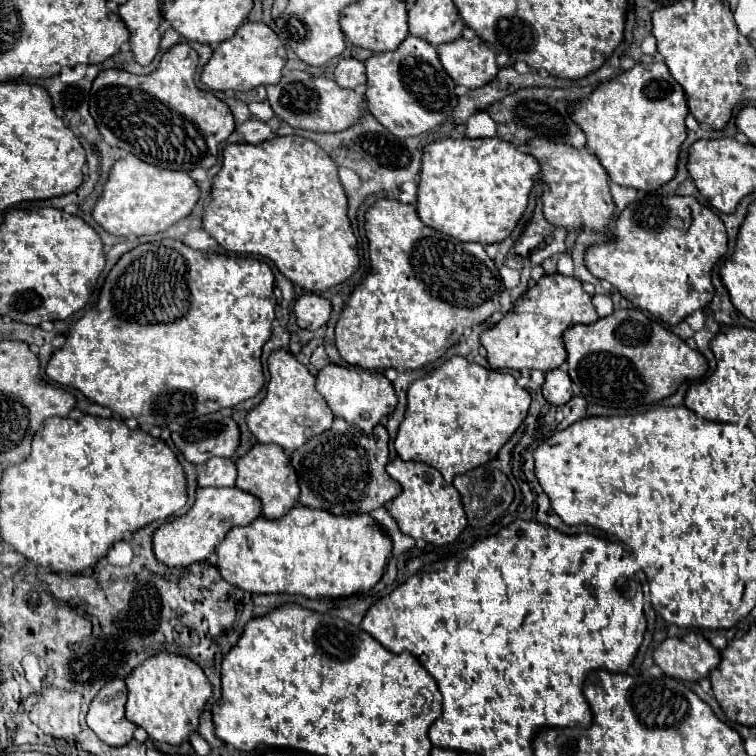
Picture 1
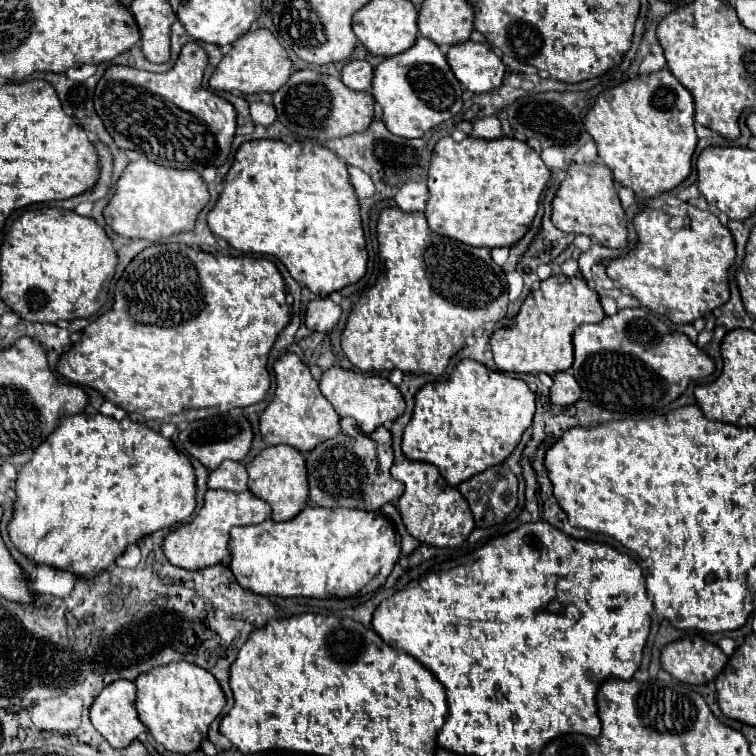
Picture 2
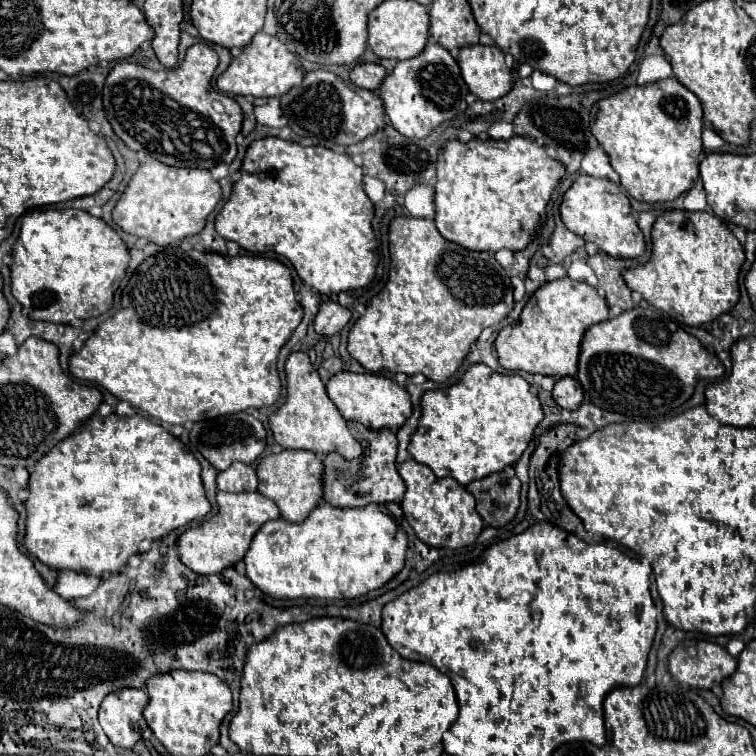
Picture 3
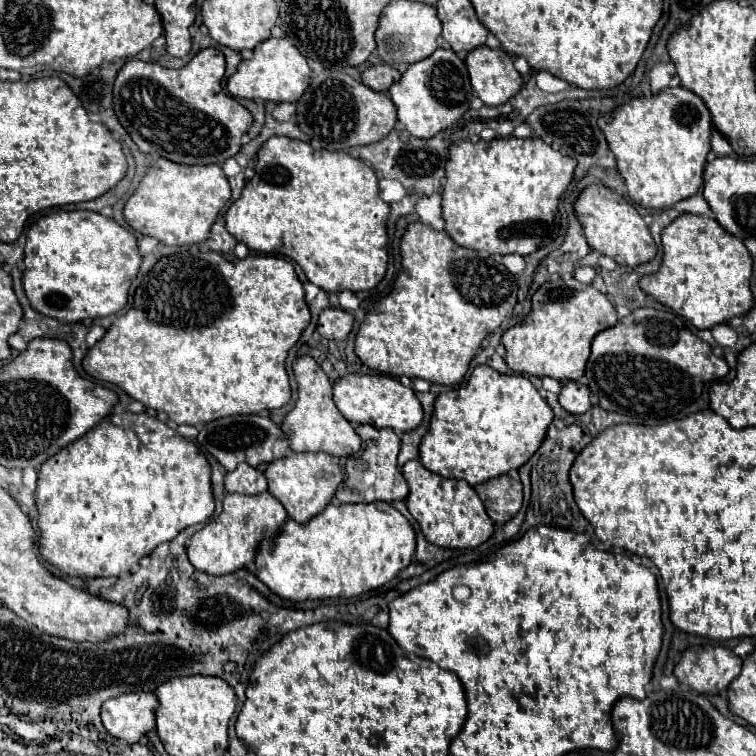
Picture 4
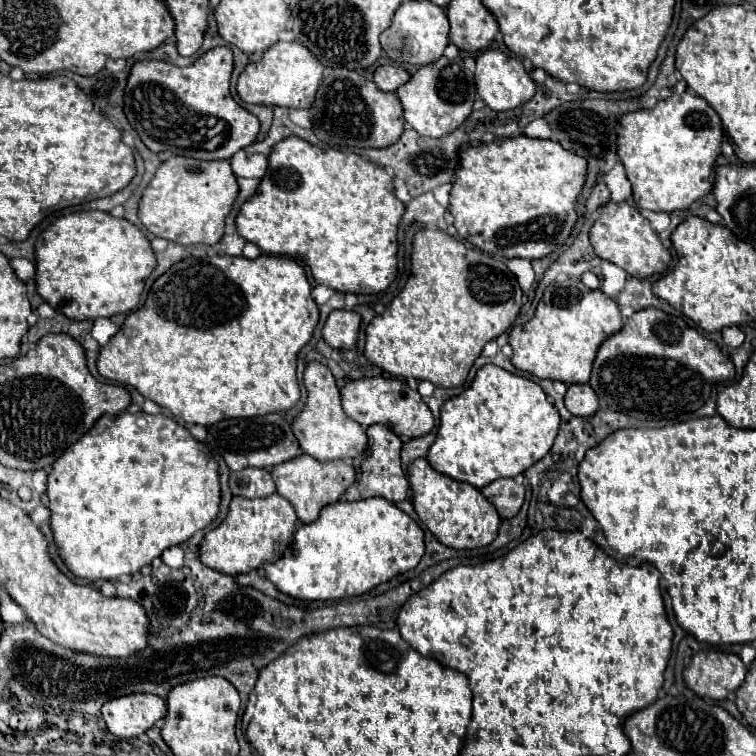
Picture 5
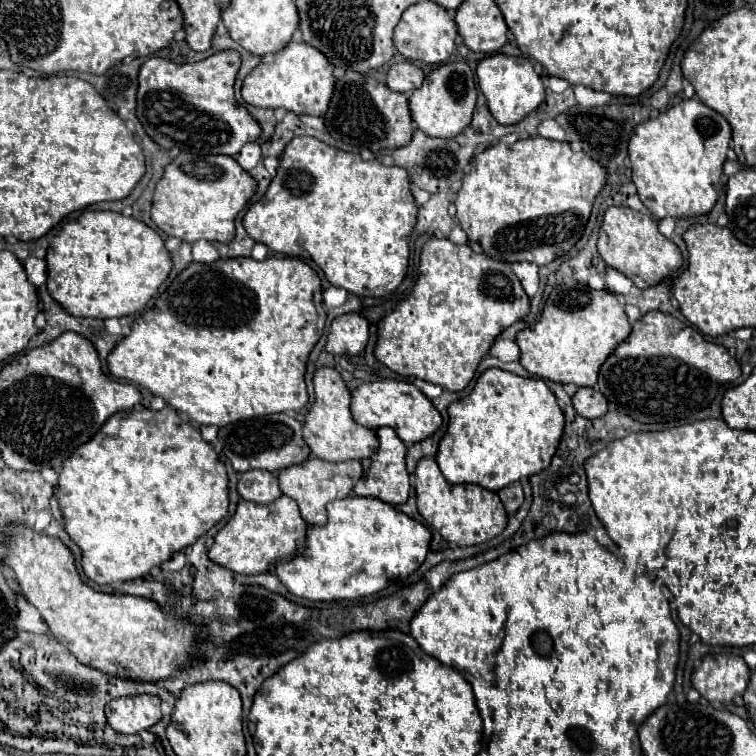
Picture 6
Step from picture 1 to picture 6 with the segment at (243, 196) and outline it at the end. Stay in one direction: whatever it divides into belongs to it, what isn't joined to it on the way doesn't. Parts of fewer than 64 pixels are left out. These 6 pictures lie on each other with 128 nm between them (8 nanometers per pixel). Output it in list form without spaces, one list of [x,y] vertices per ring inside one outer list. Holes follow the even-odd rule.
[[[302,136],[286,146],[280,168],[272,178],[266,196],[248,208],[244,228],[256,242],[264,242],[278,254],[302,258],[306,248],[306,254],[322,268],[332,286],[344,288],[356,296],[378,298],[394,292],[406,278],[410,236],[416,220],[418,204],[404,168],[388,168],[378,160],[364,160],[360,154],[344,152],[316,138]]]

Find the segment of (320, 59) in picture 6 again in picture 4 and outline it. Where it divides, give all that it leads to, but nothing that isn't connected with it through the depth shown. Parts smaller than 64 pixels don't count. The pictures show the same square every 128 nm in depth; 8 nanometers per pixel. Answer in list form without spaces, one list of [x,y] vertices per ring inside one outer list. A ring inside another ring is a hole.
[[[268,38],[254,48],[254,56],[250,60],[242,60],[236,74],[228,78],[228,90],[234,98],[250,98],[250,100],[266,100],[266,102],[294,102],[308,90],[312,82],[312,68],[308,60],[300,54],[300,50],[290,40]]]

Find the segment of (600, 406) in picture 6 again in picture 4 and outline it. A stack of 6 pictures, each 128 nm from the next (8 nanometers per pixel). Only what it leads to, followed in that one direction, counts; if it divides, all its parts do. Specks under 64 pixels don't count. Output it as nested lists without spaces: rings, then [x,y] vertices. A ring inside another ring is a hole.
[[[566,382],[560,392],[560,406],[572,414],[584,414],[592,408],[590,392],[584,382]]]

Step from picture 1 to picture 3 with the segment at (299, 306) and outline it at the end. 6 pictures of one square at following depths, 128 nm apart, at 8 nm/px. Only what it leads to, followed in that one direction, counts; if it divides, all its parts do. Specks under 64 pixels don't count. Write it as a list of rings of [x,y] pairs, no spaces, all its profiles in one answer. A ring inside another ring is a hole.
[[[324,302],[314,318],[314,330],[322,336],[340,334],[340,330],[350,322],[352,314],[348,308],[340,306],[338,302]]]

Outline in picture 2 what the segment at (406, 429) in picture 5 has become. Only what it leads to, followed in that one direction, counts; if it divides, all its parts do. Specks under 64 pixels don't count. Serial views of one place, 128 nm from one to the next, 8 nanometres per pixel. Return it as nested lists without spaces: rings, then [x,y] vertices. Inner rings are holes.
[[[332,366],[322,374],[320,392],[328,398],[328,402],[334,406],[334,410],[340,416],[354,418],[356,424],[366,434],[376,430],[382,424],[394,422],[404,414],[404,408],[406,408],[406,402],[400,390],[384,374],[364,374],[364,372],[352,372],[340,366]]]

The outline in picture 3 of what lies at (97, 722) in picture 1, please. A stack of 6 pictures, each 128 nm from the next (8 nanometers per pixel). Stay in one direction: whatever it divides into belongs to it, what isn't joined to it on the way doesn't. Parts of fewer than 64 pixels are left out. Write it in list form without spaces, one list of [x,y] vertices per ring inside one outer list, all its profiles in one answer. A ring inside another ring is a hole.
[[[122,688],[108,694],[100,706],[100,726],[112,744],[132,748],[148,728],[142,712],[148,706],[148,694],[136,688]]]

